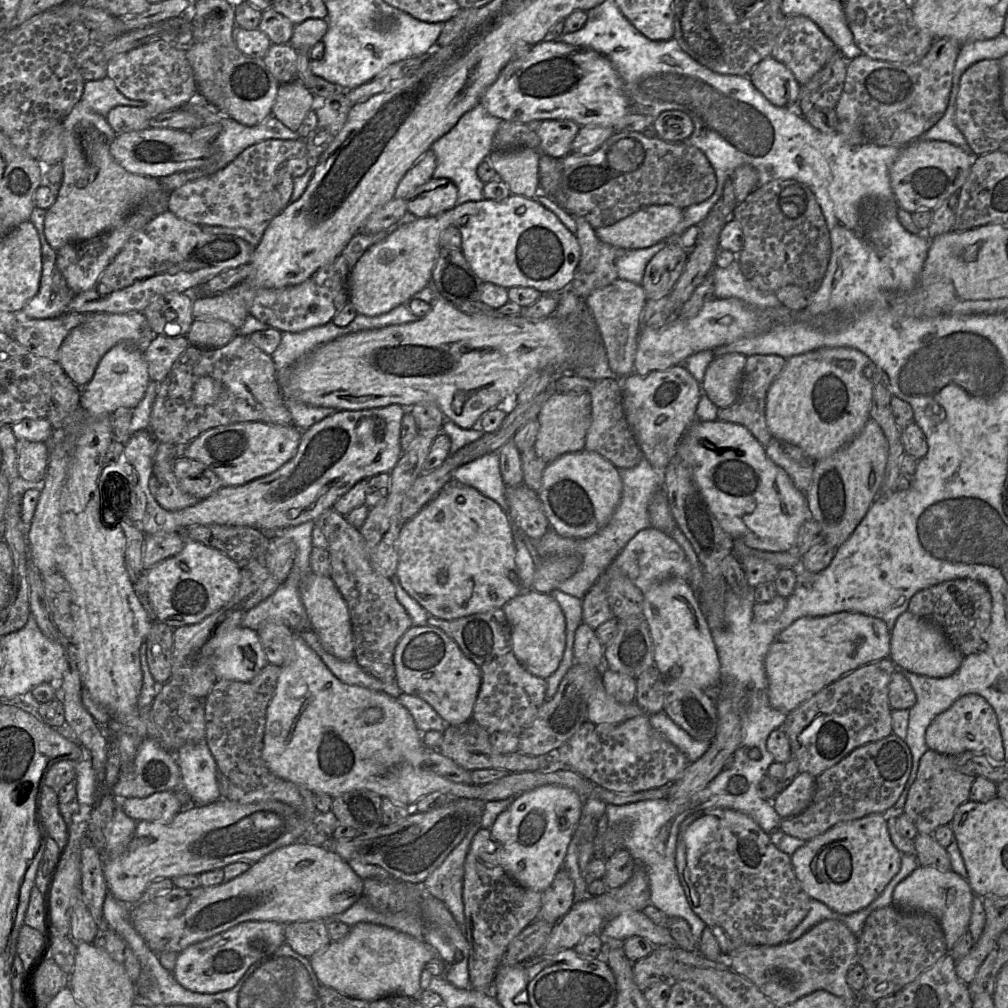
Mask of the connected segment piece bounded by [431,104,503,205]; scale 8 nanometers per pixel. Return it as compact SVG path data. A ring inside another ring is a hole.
M478 104L466 112L448 133L432 144L431 149L436 157L436 169L432 177L450 179L455 184L458 190L457 205L484 199L484 183L477 176L477 168L493 151L494 135L501 121L503 120L490 115L483 105Z

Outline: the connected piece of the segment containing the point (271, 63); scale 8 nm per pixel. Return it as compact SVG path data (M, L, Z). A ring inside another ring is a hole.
M272 44L263 61L280 84L297 79L297 51L291 44Z

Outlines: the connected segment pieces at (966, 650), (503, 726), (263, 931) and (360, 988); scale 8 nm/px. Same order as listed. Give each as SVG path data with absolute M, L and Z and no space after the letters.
M955 579L918 591L910 600L910 613L936 625L963 656L979 651L991 623L992 598L987 586L977 580Z
M494 609L455 620L430 616L427 625L445 632L481 671L481 685L472 719L490 735L495 732L508 732L519 736L545 702L547 682L527 672L515 657L510 627L503 609Z
M247 921L206 940L194 943L179 953L172 975L185 989L214 994L233 988L246 971L261 958L285 943L285 927L275 921Z
M360 922L352 926L348 935L340 941L331 941L326 947L310 957L310 964L321 986L335 989L341 994L364 1001L375 1001L381 998L400 995L418 999L421 973L427 963L438 958L435 950L426 942L395 929Z

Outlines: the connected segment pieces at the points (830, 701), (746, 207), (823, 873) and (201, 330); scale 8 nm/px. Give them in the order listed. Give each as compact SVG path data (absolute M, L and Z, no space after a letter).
M890 657L866 664L827 685L787 714L781 729L789 739L792 756L799 763L800 773L807 772L817 778L824 771L839 763L854 749L892 734L888 694L891 676L895 671L896 665Z
M794 179L771 180L756 187L730 218L738 222L744 235L737 260L756 289L775 293L790 284L809 291L818 289L829 263L831 240L822 210L807 185Z
M883 813L841 822L811 839L791 858L796 877L806 894L842 915L868 907L902 867L902 853L891 840Z
M194 319L186 338L190 345L200 348L221 348L239 331L230 323L219 319Z

